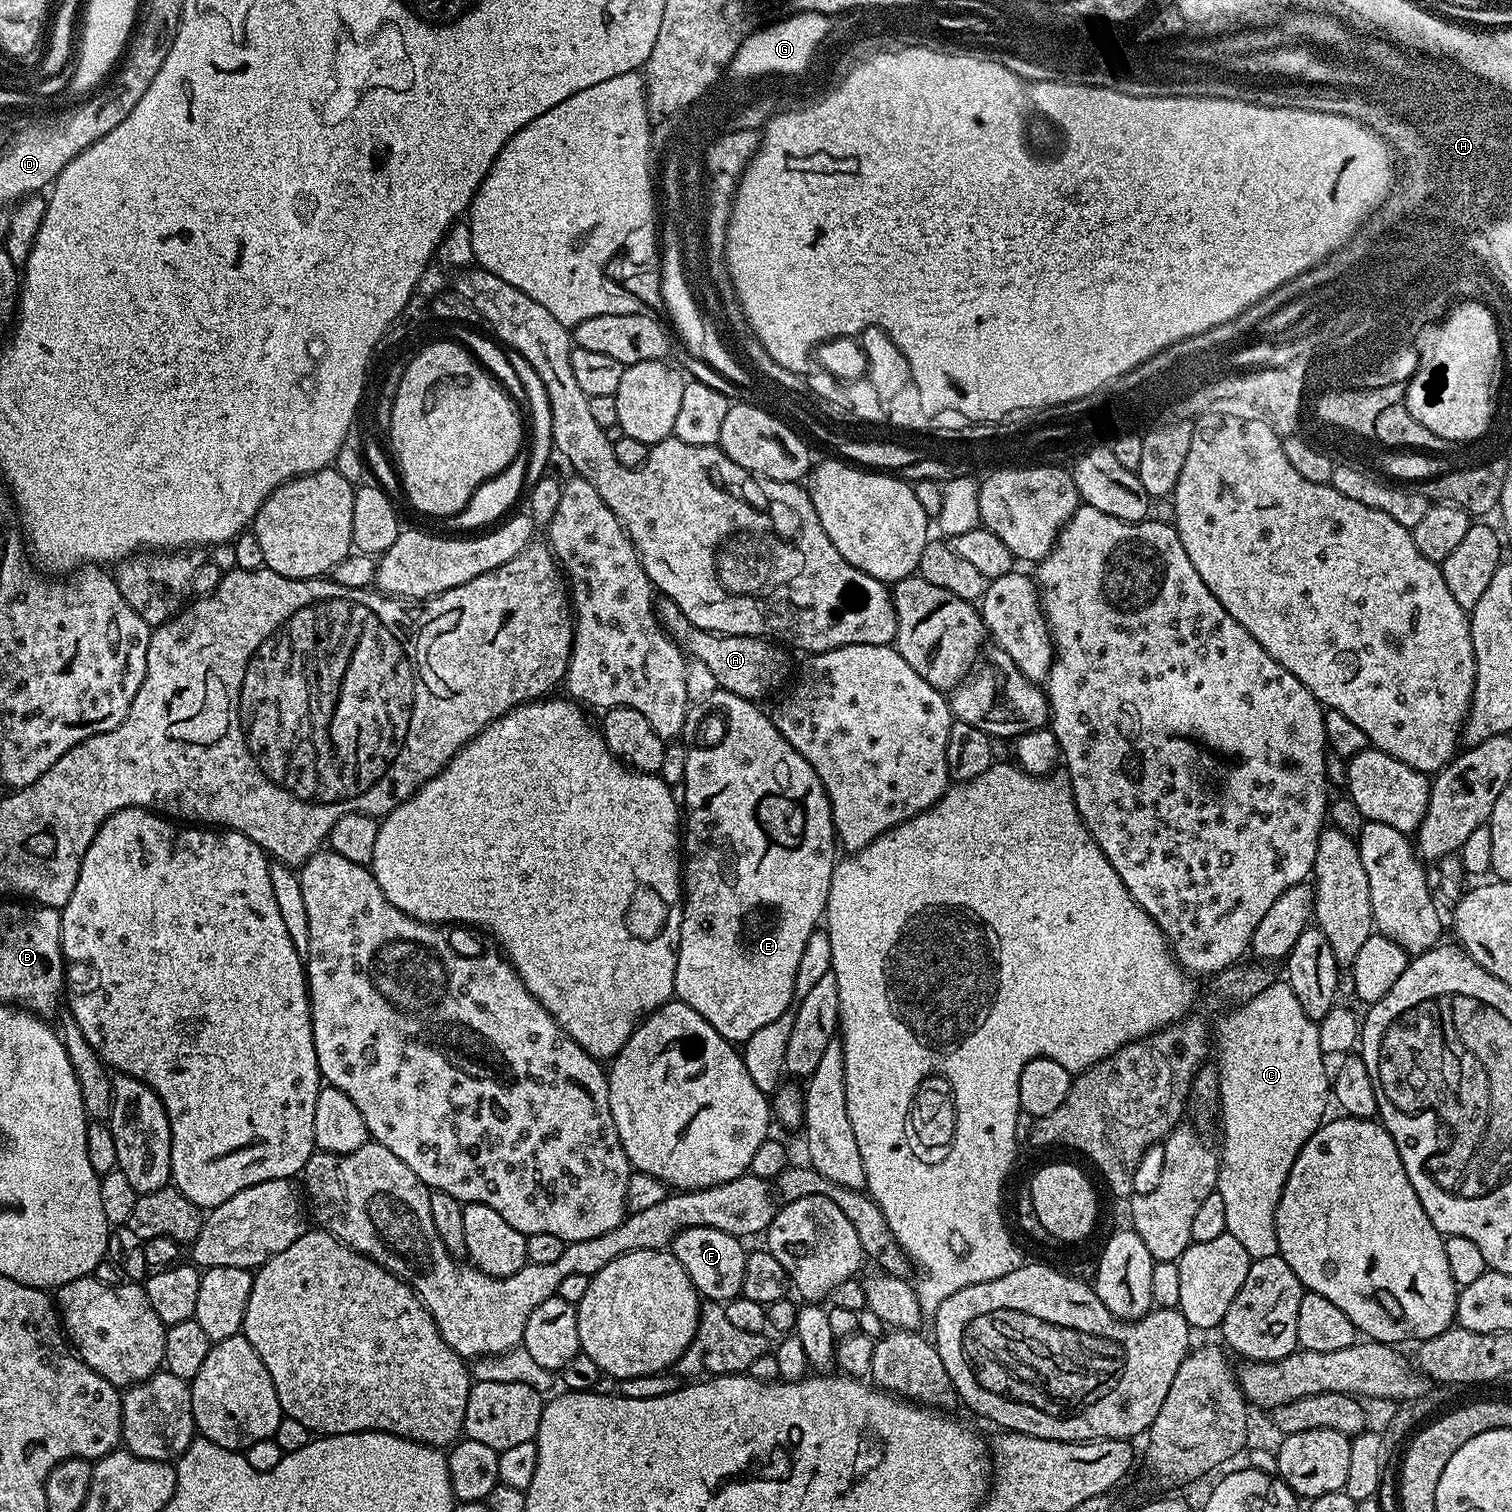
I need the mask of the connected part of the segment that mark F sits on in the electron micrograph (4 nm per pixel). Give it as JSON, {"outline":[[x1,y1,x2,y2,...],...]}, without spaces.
{"outline":[[694,1226,690,1230,682,1230,673,1238,670,1245,672,1255,682,1262,682,1270,690,1278,704,1300,727,1302,736,1299,742,1290,742,1270,746,1270,746,1248,741,1241,730,1234,722,1234,722,1230,714,1230,706,1226]]}

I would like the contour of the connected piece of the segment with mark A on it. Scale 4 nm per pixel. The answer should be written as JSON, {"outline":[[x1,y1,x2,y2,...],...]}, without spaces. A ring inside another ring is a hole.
{"outline":[[667,598,656,600,656,614,664,631,720,683,717,685,723,691,760,702,763,701,763,696,770,695,780,683,783,685,789,679,789,653,771,639,763,636,723,636,717,632,707,632,691,624,686,614,682,614,682,610,678,610,678,606,674,606,674,602]]}

